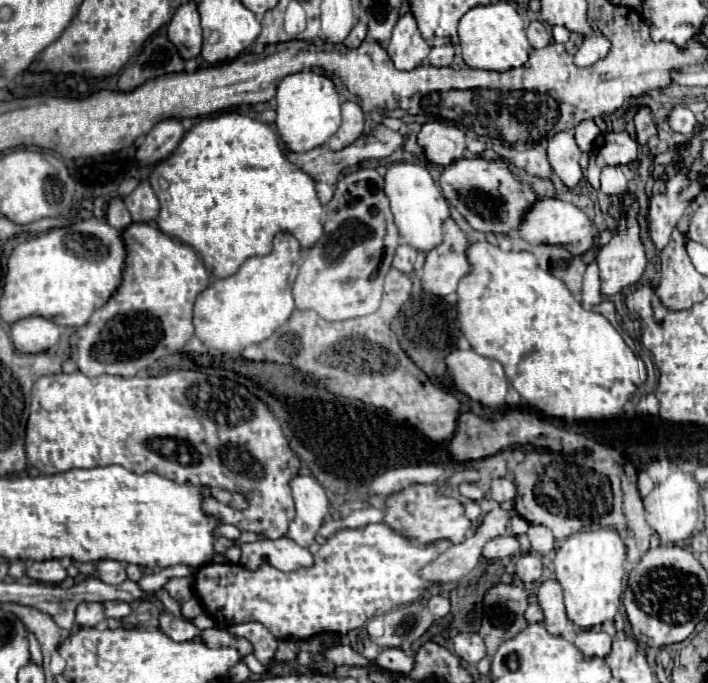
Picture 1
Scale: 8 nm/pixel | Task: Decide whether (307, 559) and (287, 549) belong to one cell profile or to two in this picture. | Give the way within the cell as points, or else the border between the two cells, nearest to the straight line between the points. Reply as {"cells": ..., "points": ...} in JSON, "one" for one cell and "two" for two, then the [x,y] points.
{"cells":"one","points":[[297,555]]}

